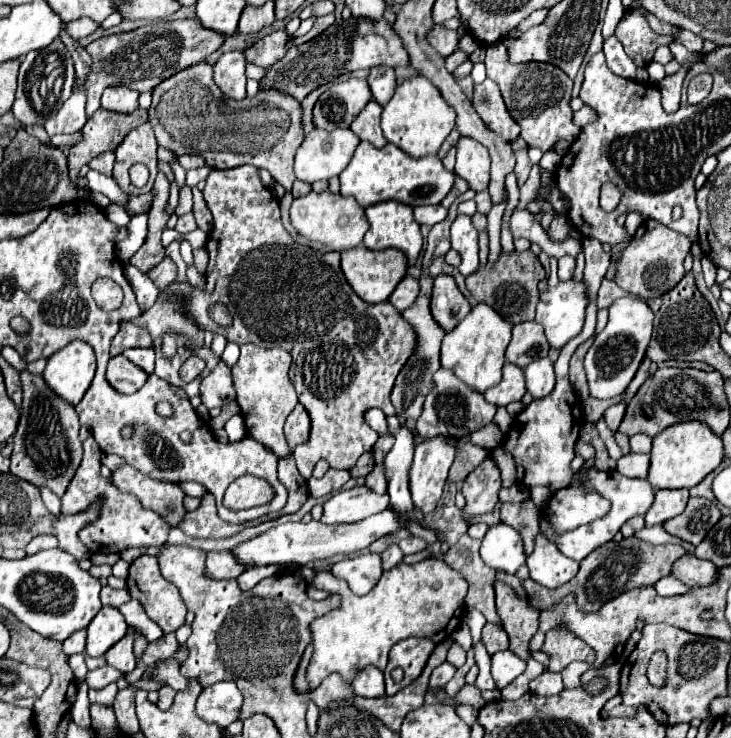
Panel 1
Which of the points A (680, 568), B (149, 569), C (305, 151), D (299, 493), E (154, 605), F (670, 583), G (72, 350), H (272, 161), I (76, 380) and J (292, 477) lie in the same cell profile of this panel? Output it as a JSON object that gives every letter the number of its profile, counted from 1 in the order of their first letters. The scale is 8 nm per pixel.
{"A":1,"B":2,"C":3,"D":4,"E":2,"F":5,"G":6,"H":7,"I":6,"J":4}

